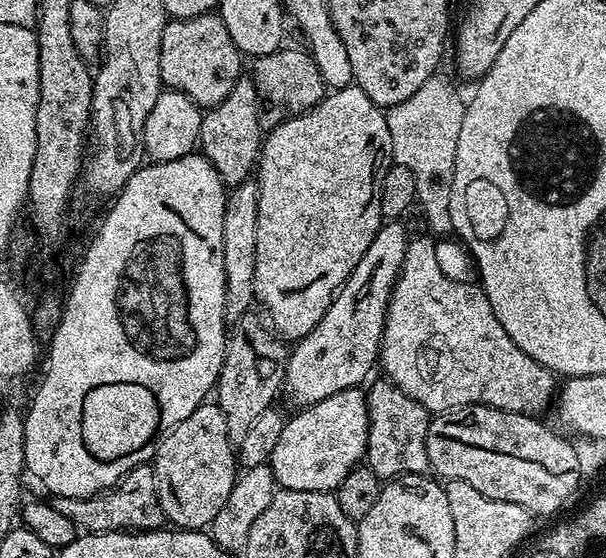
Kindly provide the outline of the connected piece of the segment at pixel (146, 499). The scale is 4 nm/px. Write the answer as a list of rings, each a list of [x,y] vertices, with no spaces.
[[[153,465],[132,468],[121,482],[104,494],[93,494],[91,498],[54,498],[56,512],[68,516],[79,531],[88,534],[103,534],[109,530],[156,530],[163,525],[158,485]]]

